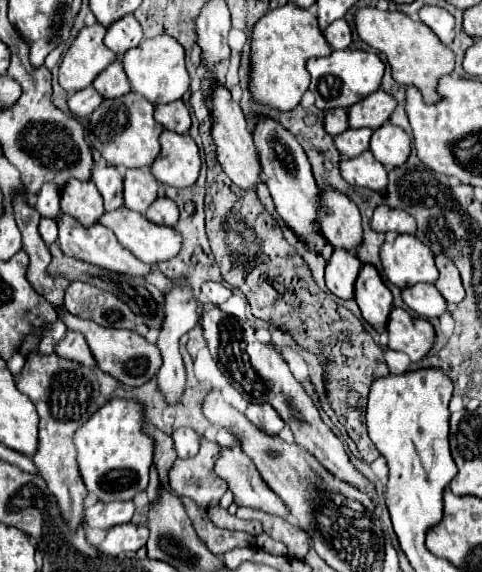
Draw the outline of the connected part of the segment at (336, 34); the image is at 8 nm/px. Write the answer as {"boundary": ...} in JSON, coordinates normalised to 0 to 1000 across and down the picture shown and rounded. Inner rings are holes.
{"boundary":[[[714,33],[693,37],[668,58],[672,58],[672,65],[676,65],[676,72],[680,72],[680,79],[689,86],[718,86],[726,79],[726,72],[730,72],[726,47],[722,47],[722,40]]]}

